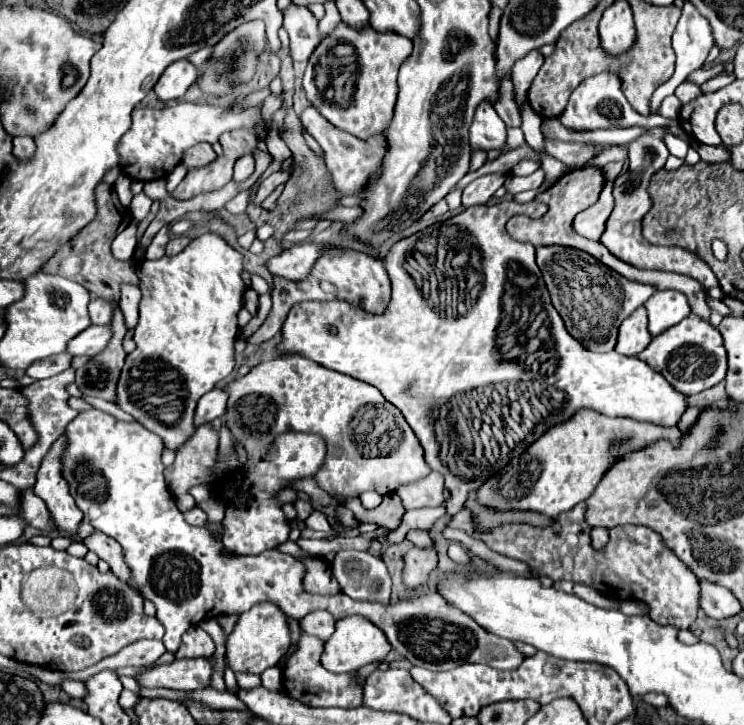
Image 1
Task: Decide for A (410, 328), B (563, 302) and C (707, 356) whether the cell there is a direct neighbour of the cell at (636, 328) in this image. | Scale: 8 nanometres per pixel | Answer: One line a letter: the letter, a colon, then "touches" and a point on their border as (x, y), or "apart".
A: touches (624, 355)
B: touches (622, 322)
C: touches (645, 347)

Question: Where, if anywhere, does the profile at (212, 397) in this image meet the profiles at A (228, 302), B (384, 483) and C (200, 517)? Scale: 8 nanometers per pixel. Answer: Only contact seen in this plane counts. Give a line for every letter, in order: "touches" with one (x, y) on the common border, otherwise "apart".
A: touches (197, 403)
B: touches (226, 402)
C: apart

